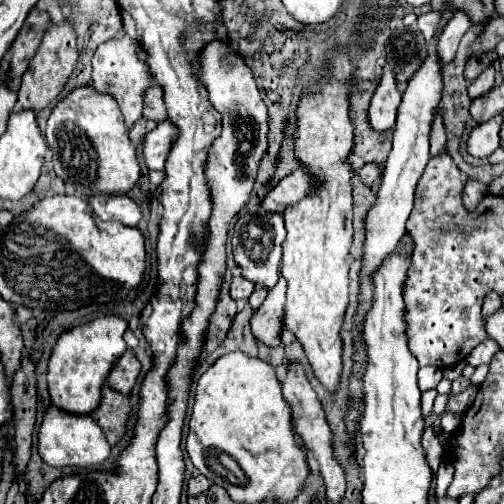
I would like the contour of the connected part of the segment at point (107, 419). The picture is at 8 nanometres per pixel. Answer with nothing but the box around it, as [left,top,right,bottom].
[94,384,130,446]

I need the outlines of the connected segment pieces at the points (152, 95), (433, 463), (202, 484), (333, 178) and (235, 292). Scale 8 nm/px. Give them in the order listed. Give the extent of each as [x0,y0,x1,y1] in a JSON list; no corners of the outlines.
[[144,84,166,122],[422,426,444,472],[188,474,210,496],[282,50,354,392],[230,270,254,300]]

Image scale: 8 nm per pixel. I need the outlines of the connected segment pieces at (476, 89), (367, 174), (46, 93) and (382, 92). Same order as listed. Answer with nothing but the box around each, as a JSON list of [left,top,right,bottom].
[[468,66,494,100],[358,164,382,186],[18,20,78,110],[368,70,402,132]]

